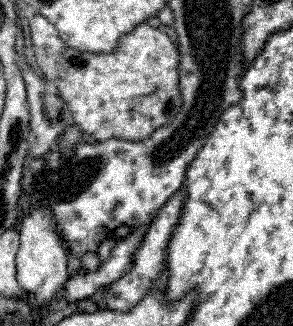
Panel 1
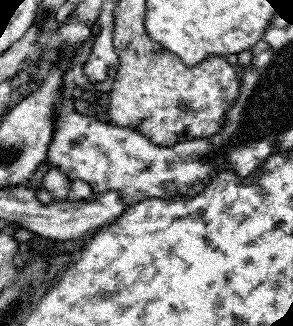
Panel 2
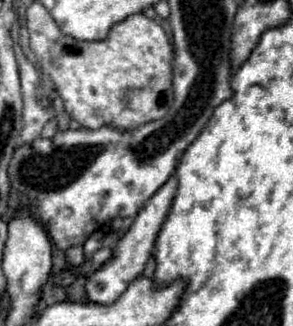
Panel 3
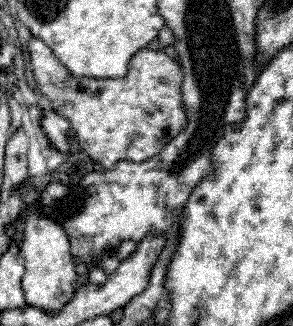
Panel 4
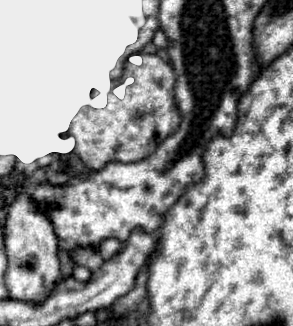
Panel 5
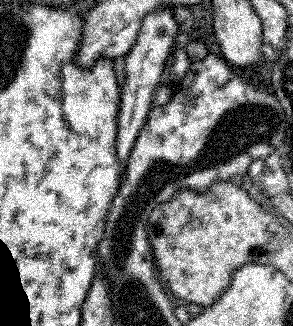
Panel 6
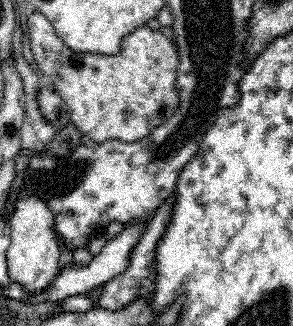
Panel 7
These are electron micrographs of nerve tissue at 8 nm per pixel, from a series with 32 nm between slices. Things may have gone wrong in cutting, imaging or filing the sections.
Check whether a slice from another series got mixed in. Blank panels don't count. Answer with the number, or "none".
none

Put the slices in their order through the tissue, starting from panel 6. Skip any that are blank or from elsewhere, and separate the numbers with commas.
6, 3, 1, 7, 4, 5, 2

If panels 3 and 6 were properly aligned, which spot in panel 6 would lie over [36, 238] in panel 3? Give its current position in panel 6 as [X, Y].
[236, 59]

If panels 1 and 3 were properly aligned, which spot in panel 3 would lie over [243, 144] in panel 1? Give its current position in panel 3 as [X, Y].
[234, 141]

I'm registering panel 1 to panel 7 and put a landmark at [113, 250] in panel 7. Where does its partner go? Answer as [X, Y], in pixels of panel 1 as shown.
[121, 251]

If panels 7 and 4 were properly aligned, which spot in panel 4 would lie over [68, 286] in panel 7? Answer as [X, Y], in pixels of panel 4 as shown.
[86, 309]

